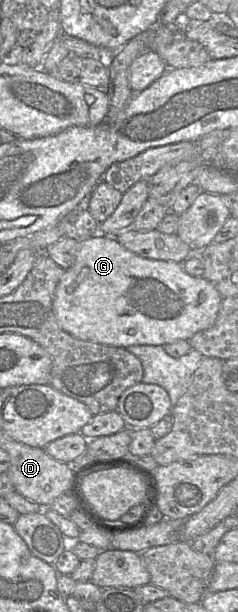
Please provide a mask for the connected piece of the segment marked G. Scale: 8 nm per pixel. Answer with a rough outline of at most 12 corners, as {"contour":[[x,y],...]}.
{"contour":[[113,236],[80,238],[61,329],[126,348],[211,328],[217,289]]}

